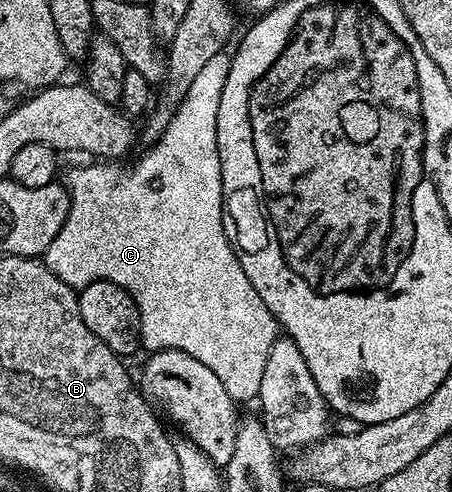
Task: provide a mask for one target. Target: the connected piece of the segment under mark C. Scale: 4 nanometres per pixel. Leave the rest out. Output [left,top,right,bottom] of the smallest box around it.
[44,50,280,401]

